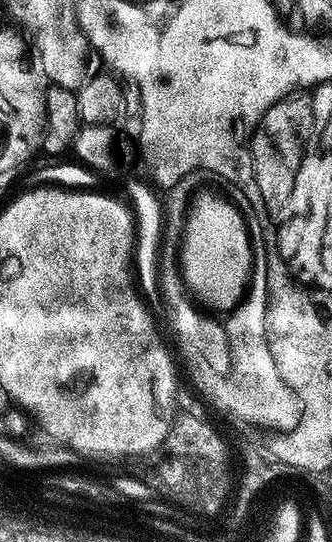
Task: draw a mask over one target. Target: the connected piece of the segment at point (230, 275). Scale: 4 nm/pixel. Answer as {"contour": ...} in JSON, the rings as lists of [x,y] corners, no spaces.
{"contour":[[[207,192],[196,197],[186,215],[182,258],[182,275],[192,295],[206,309],[232,311],[246,293],[255,262],[247,226],[240,212],[217,194]]]}

